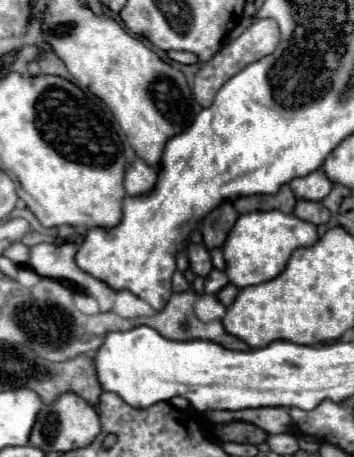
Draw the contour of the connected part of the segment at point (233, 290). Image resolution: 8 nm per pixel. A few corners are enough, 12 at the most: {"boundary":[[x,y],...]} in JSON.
{"boundary":[[232,284],[216,294],[224,306],[234,302],[238,288]]}

